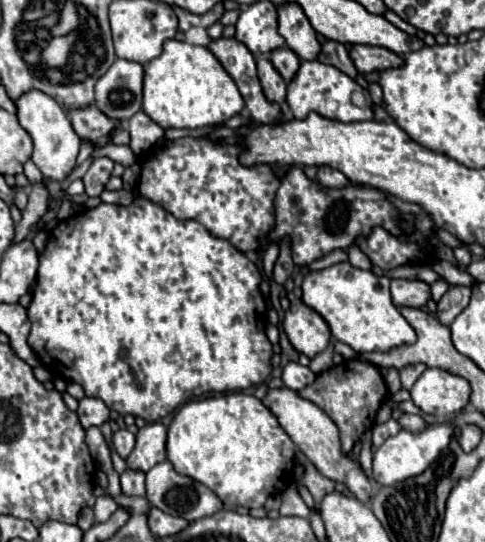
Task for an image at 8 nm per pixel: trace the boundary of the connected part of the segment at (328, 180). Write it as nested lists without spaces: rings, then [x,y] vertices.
[[[321,165],[319,171],[317,171],[317,179],[323,187],[337,187],[337,189],[343,189],[347,185],[351,185],[351,181],[337,169],[329,167],[329,165]]]

